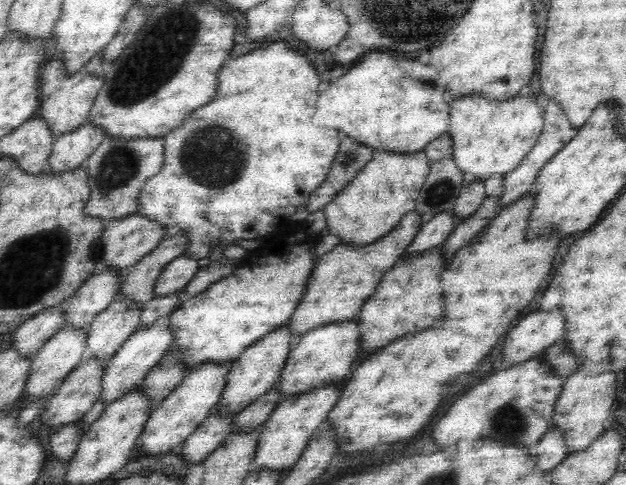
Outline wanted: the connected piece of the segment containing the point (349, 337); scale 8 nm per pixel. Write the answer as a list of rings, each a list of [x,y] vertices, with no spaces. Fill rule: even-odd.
[[[353,319],[314,328],[297,338],[275,386],[280,392],[280,399],[337,383],[345,378],[353,362],[359,358],[360,337],[357,320]]]

